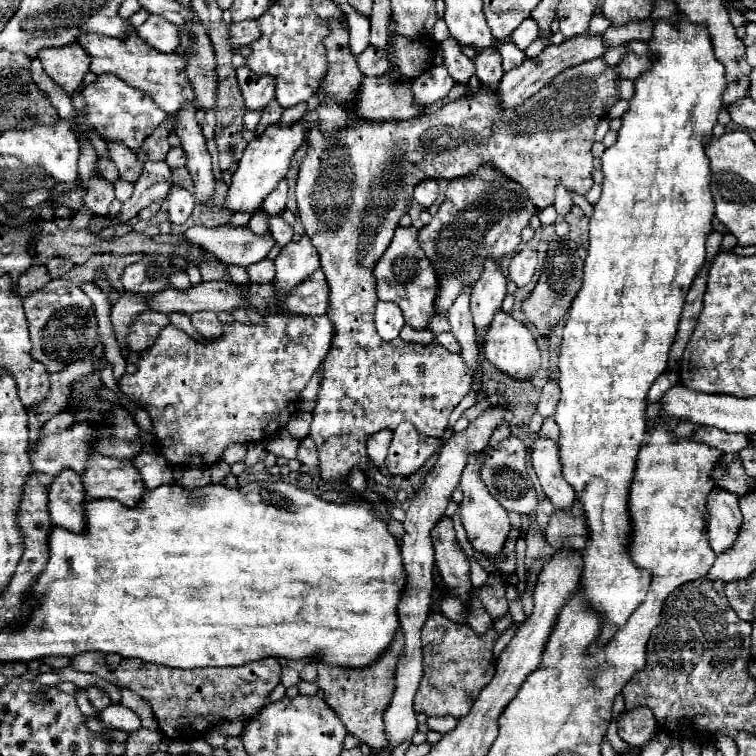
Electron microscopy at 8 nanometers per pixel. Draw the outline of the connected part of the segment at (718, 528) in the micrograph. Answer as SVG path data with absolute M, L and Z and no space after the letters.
M716 486L708 496L706 512L708 512L710 546L718 554L734 544L736 532L742 524L742 514L738 510L738 496Z

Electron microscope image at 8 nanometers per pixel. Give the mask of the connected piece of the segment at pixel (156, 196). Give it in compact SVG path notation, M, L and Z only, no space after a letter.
M146 162L142 176L134 184L134 194L130 196L128 202L122 204L120 214L116 214L118 222L126 222L146 206L150 206L156 200L164 200L170 192L170 180L172 180L172 170L168 168L166 162Z

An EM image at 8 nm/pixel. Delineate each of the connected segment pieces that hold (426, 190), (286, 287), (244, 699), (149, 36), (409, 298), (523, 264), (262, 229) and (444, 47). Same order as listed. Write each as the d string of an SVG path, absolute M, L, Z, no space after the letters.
M426 178L424 182L420 182L420 184L414 188L414 200L416 200L418 204L422 204L424 208L430 208L432 202L436 200L436 196L438 196L438 184L436 184L436 180L432 180L432 178Z
M302 236L302 240L298 242L290 242L286 244L280 254L276 256L274 260L276 264L276 278L274 282L270 282L274 286L274 298L278 302L278 308L276 310L270 310L270 312L264 312L262 314L262 322L258 324L242 324L242 322L232 322L232 324L222 324L222 334L216 336L216 338L202 338L202 342L198 342L196 338L188 336L184 330L178 330L176 326L168 324L166 328L160 330L156 342L152 348L144 350L140 354L140 360L138 360L138 372L136 374L124 374L120 378L120 390L136 402L136 406L144 408L150 418L152 418L152 430L158 438L158 444L160 444L160 452L162 456L166 458L166 462L172 466L172 468L210 468L214 462L218 462L222 458L222 452L230 446L230 444L254 444L254 442L260 442L262 438L270 438L274 436L280 428L284 428L288 424L288 420L294 416L296 412L296 402L300 400L300 392L306 388L306 384L310 382L310 378L314 376L314 372L318 370L318 366L322 364L322 360L326 358L328 350L330 350L330 342L332 342L332 334L334 334L334 328L330 324L330 320L326 316L302 316L302 314L294 314L294 312L288 312L282 308L284 304L284 298L288 298L288 294L298 286L302 284L314 270L320 268L320 258L318 258L318 252L316 248L312 246L310 238L308 236Z
M84 652L70 658L70 666L80 672L94 672L108 682L130 688L150 702L158 726L168 738L192 740L208 730L208 718L224 718L234 720L236 716L252 718L258 710L268 704L268 694L280 682L280 664L276 658L252 661L240 667L208 667L182 670L182 668L166 668L158 664L148 664L142 660L122 660L114 674L106 670L104 654L100 652Z
M150 14L148 20L136 28L138 36L152 48L160 52L174 52L178 48L178 26L172 26L172 22Z
M396 228L396 234L388 246L388 250L382 254L374 268L374 276L378 280L376 292L380 300L396 302L406 318L406 324L416 330L428 328L428 318L434 314L434 298L438 292L438 282L434 268L430 266L428 258L420 250L420 244L416 240L418 230L416 228Z
M522 250L518 252L508 266L508 278L518 286L524 288L536 270L536 252L534 250Z
M256 210L250 218L250 222L246 224L248 230L252 230L252 234L270 234L270 214L264 210Z
M448 36L446 40L440 42L440 50L444 56L444 66L448 68L452 78L458 84L468 84L470 76L474 76L474 62L462 52L460 42L456 42L456 38Z

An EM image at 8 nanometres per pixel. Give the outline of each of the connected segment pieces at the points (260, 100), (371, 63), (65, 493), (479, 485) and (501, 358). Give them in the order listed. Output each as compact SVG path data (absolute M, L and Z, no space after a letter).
M248 66L236 70L246 110L264 110L274 100L274 78L256 74Z
M366 48L356 62L364 76L384 76L388 72L388 58L384 50Z
M70 468L62 470L48 488L48 510L50 510L52 524L64 526L66 530L72 532L82 532L84 500L86 498L84 498L84 486L80 476Z
M476 452L476 454L468 456L468 464L466 464L462 478L460 478L460 486L464 490L464 500L460 504L460 516L462 516L462 524L468 532L468 540L472 542L474 550L486 552L488 556L494 558L494 556L500 556L502 544L504 544L512 526L510 526L506 510L498 504L496 498L492 498L492 494L486 490L482 478L480 478L482 462L484 462L484 452Z
M498 312L490 324L488 334L484 336L484 356L490 360L498 370L504 374L516 378L516 380L528 380L540 370L540 348L536 344L536 338L532 336L530 328L522 322L514 320L506 312Z

